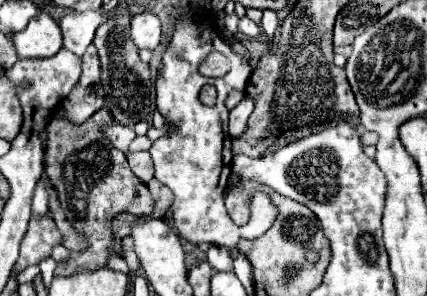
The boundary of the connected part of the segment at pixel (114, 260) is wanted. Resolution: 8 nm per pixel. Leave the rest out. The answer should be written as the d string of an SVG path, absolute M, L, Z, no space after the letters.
M112 251L110 252L110 255L108 255L108 261L106 261L106 265L104 265L104 267L106 267L106 269L111 269L112 271L122 271L122 273L128 273L128 267L126 267L124 259Z

